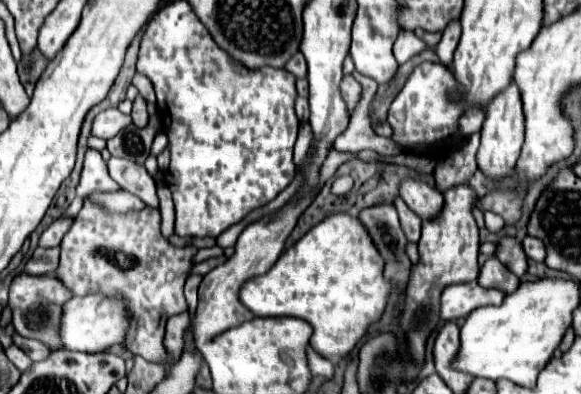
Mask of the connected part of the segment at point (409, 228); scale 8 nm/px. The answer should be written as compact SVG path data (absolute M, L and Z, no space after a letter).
M396 197L394 199L394 205L398 209L398 215L400 215L400 223L402 223L402 229L408 237L410 243L418 243L420 239L420 225L422 225L422 219L406 207L406 203L402 201L402 197Z

